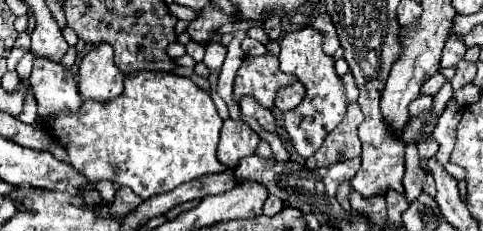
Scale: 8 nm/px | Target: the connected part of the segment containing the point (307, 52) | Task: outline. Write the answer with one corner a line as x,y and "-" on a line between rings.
303,27
299,31
287,33
281,41
281,69
283,73
295,75
307,89
305,99
299,107
283,113
285,119
285,131
289,133
295,151
301,157
311,157
325,141
327,133
333,131
347,113
347,97
345,97
345,85
341,77
335,73
335,59
323,51
323,35
315,27

